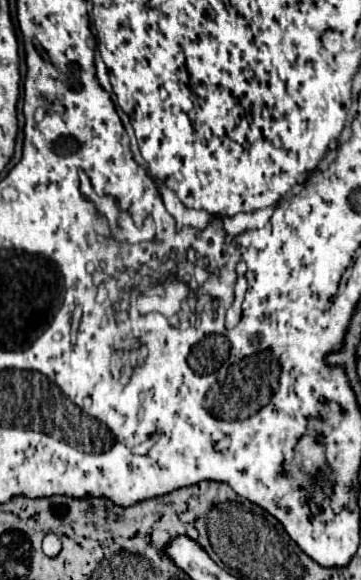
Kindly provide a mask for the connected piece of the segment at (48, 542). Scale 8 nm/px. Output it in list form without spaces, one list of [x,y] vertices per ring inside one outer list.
[[[48,534],[48,536],[44,538],[42,550],[44,550],[44,554],[46,554],[48,558],[58,556],[58,554],[60,554],[60,550],[62,550],[62,542],[60,542],[60,538],[58,538],[56,534]]]

